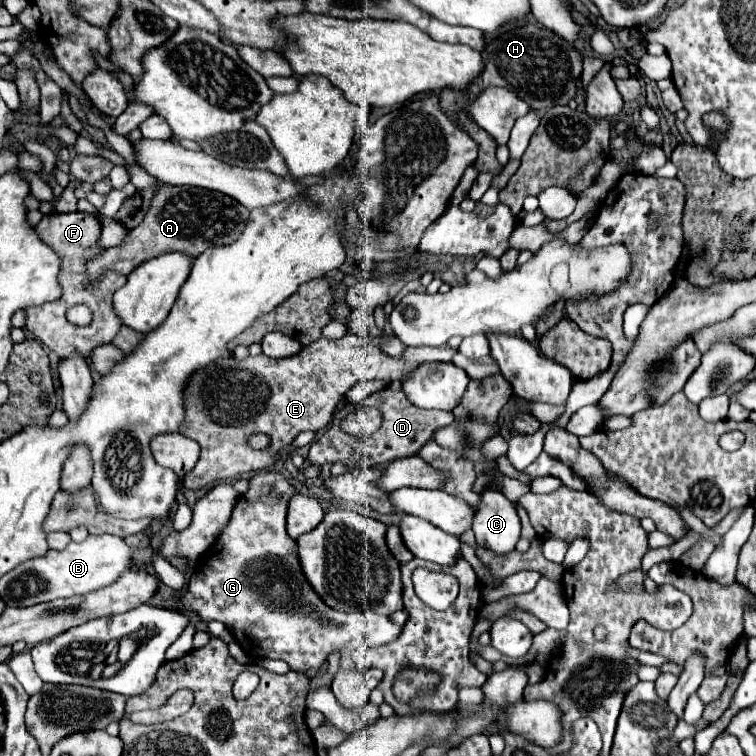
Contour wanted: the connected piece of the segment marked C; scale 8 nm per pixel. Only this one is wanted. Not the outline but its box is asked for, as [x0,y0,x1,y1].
[472,483,520,553]

